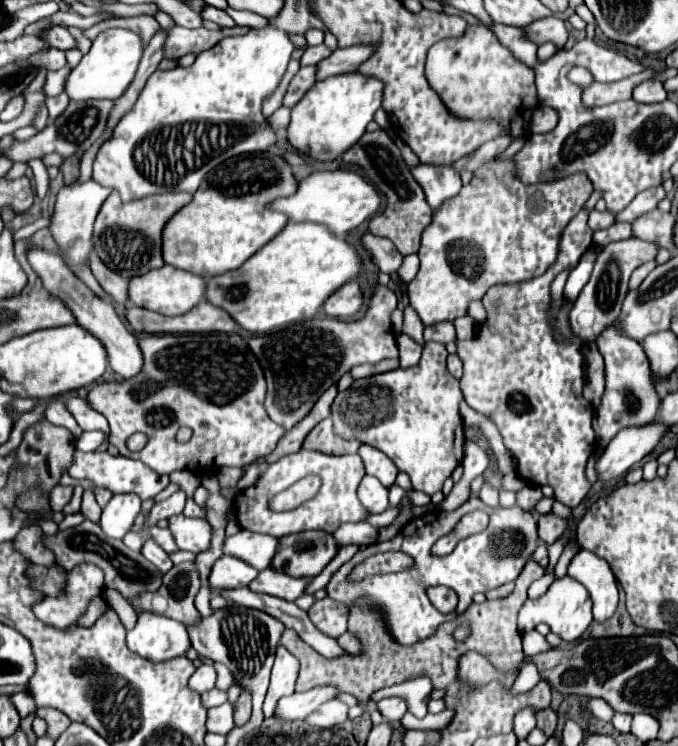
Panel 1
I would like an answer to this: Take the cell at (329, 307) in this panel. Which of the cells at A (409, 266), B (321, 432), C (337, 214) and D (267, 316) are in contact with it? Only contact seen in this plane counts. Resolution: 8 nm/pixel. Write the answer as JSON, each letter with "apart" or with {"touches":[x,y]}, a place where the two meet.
{"A":"apart","B":"apart","C":"apart","D":{"touches":[334,292]}}

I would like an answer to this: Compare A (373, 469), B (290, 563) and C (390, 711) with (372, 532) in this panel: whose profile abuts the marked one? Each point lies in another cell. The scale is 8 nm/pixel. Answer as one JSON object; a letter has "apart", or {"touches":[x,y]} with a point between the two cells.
{"A":"apart","B":{"touches":[337,539]},"C":"apart"}

